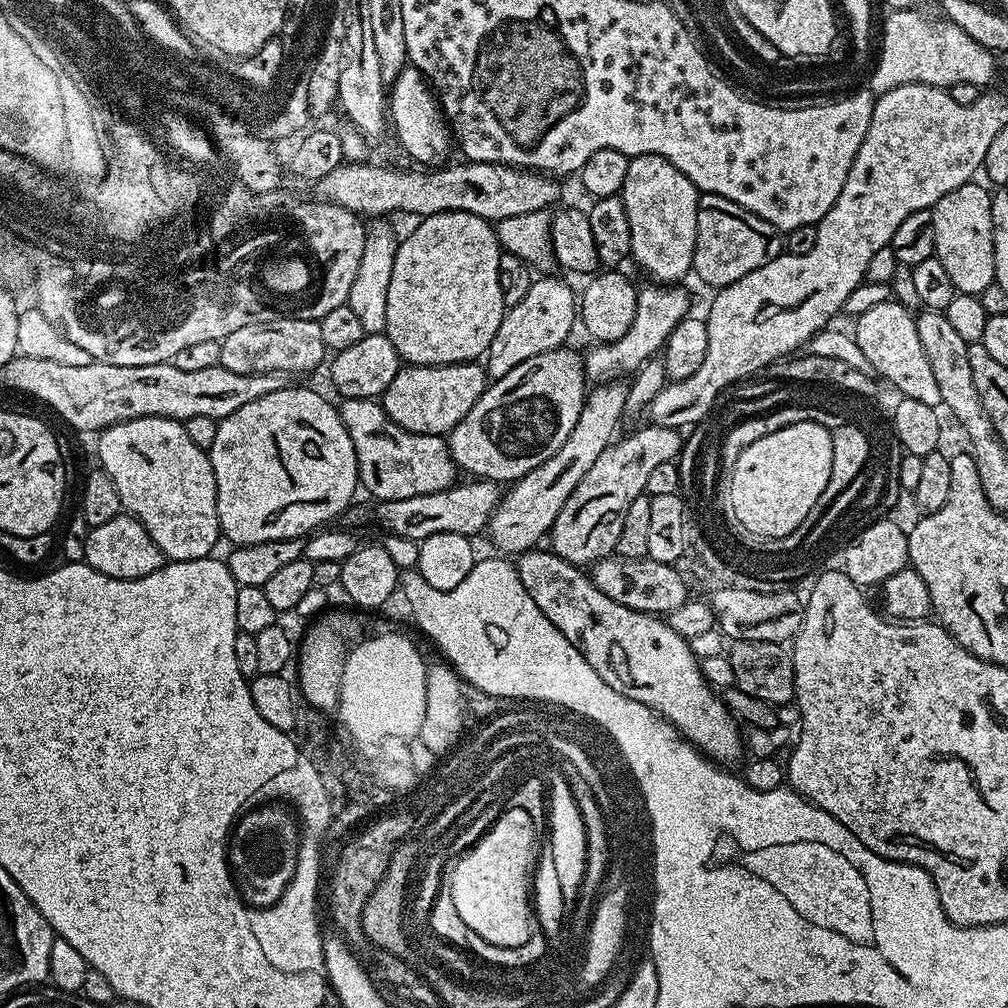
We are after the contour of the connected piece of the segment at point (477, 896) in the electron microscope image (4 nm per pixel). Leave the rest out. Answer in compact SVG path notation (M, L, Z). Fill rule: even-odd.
M508 812L496 832L474 845L468 857L456 861L450 887L455 909L468 930L500 947L522 946L534 931L534 908L530 903L528 852L538 839L537 821L524 812Z

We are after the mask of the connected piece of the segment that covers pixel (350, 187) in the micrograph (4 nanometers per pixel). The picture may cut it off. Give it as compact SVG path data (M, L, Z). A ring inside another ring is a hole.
M474 160L456 164L453 168L440 166L435 170L406 172L402 168L379 168L376 164L368 163L345 162L330 174L326 174L326 178L318 184L319 199L329 204L342 206L351 212L363 214L368 218L384 218L389 215L387 212L409 212L410 215L416 216L415 218L433 216L439 212L469 212L483 220L499 222L506 218L514 218L518 214L551 209L551 204L560 196L561 181L559 179L527 168L513 168L511 164L491 164Z

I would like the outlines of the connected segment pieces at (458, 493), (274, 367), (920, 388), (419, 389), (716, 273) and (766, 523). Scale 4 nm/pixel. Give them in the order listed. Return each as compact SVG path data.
M473 479L472 484L457 482L451 488L438 490L434 494L418 494L418 498L402 498L377 503L376 520L388 532L404 540L419 542L430 538L430 534L462 534L469 538L483 533L500 504L502 488L497 481Z
M288 314L281 320L264 320L242 326L220 341L220 367L234 370L234 374L270 374L278 372L312 372L324 360L326 349L322 342L319 320L298 318Z
M895 299L887 300L878 306L870 306L866 314L855 317L856 341L858 346L862 346L866 358L870 358L870 366L874 366L876 376L885 385L891 386L901 397L909 396L918 402L926 402L926 406L936 408L940 404L942 394L938 390L938 381L930 371L930 362L926 359L926 353L922 351L916 316L896 303Z
M469 362L467 364L443 364L442 366L422 366L413 364L411 366L401 367L400 372L390 382L390 386L382 397L384 412L402 430L410 430L414 434L430 434L431 436L444 436L474 410L478 398L484 393L486 387L486 368L483 363Z
M701 195L692 272L702 283L709 284L712 290L719 290L738 282L738 278L746 278L750 270L766 266L766 262L781 255L781 252L782 236L773 224L738 206L738 202L730 202L730 198Z
M814 421L798 422L751 442L734 464L730 486L726 490L733 514L743 519L744 524L749 524L752 532L768 532L775 539L796 531L814 509L822 490L826 490L826 482L830 482L830 457L833 454L831 431Z

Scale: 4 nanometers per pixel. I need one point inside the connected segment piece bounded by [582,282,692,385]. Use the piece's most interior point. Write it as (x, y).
(660, 307)

